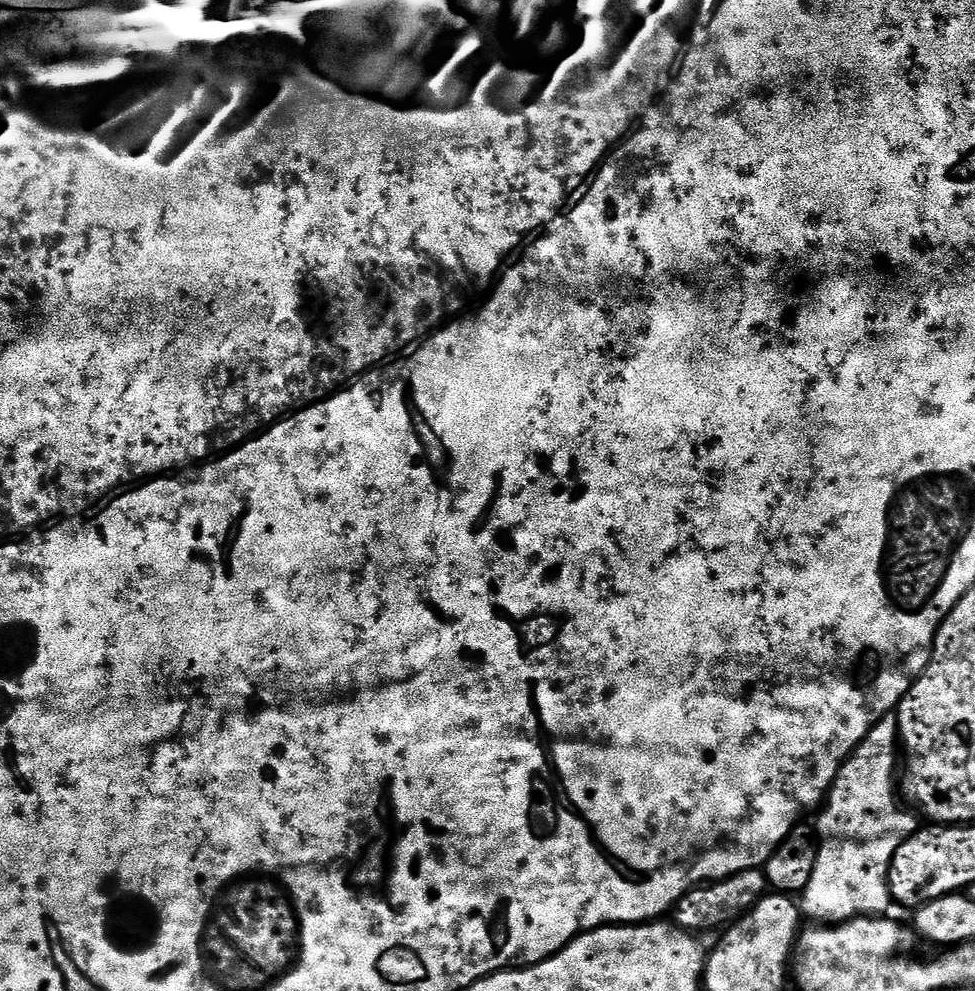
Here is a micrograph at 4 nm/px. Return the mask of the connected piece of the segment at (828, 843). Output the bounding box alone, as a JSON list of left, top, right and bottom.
[802,714,918,924]

